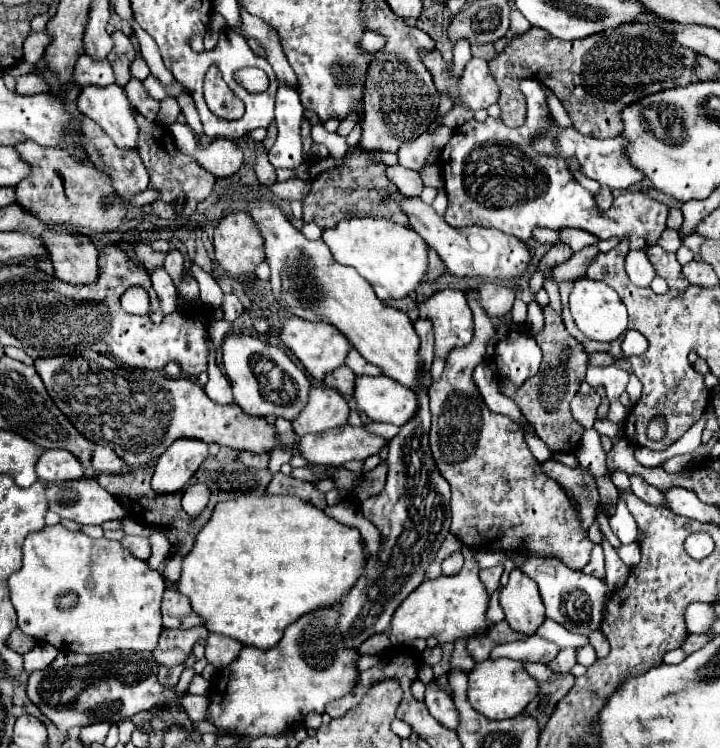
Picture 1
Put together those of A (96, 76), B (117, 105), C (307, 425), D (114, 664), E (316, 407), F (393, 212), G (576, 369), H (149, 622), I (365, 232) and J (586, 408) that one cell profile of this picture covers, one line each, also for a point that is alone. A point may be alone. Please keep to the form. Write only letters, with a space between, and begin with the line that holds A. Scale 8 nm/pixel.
A
B
C E
D
F
G
H
I
J

